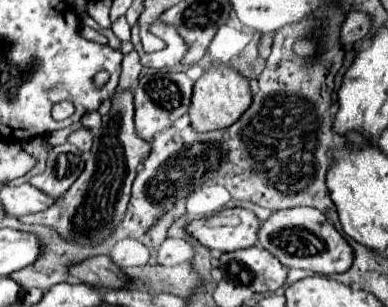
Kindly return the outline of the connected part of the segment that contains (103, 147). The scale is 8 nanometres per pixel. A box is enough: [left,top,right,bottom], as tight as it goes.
[20,92,150,244]

